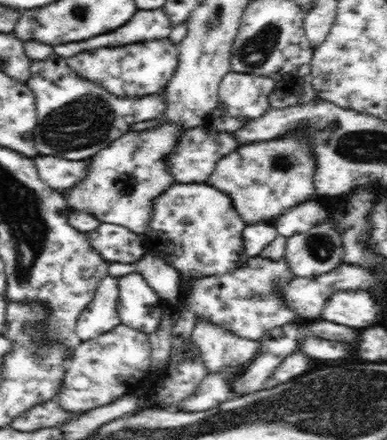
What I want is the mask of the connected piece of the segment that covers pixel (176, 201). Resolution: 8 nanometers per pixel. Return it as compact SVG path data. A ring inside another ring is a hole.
M176 183L153 199L149 232L159 233L163 238L159 257L171 264L179 275L199 278L223 275L249 259L242 240L245 226L225 192L206 183Z

